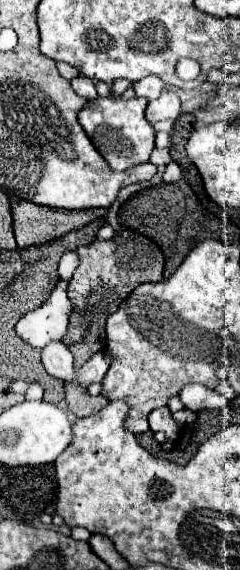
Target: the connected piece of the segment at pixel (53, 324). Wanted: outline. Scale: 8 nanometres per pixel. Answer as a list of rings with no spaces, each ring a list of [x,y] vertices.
[[[58,281],[54,291],[50,293],[48,301],[42,303],[36,311],[26,313],[16,323],[16,333],[20,339],[30,343],[32,347],[42,349],[50,341],[60,341],[66,335],[68,317],[72,313],[70,299],[66,295],[66,281]]]

